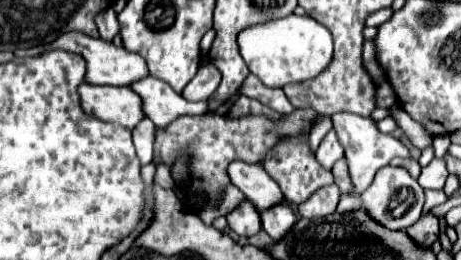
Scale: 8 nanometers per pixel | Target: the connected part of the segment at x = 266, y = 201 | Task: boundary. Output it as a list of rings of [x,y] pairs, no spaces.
[[[233,161],[229,165],[229,177],[231,183],[239,187],[245,197],[257,207],[257,211],[267,211],[267,207],[275,207],[275,203],[285,201],[279,185],[267,175],[261,165]]]

